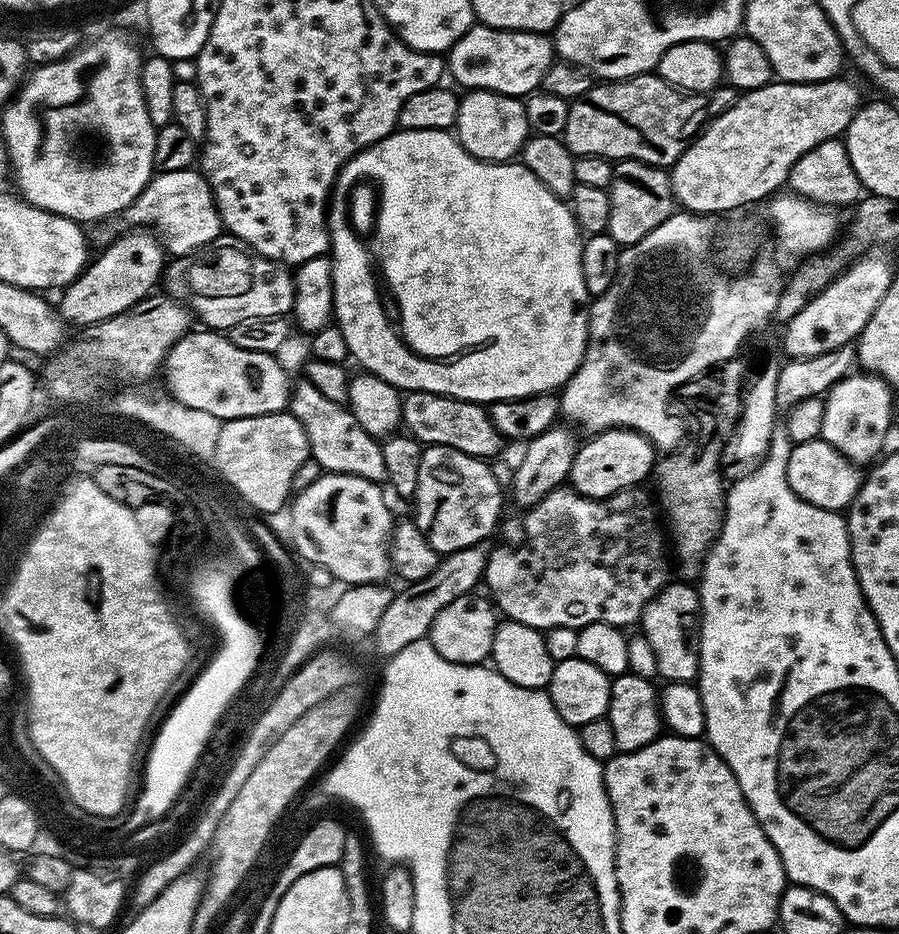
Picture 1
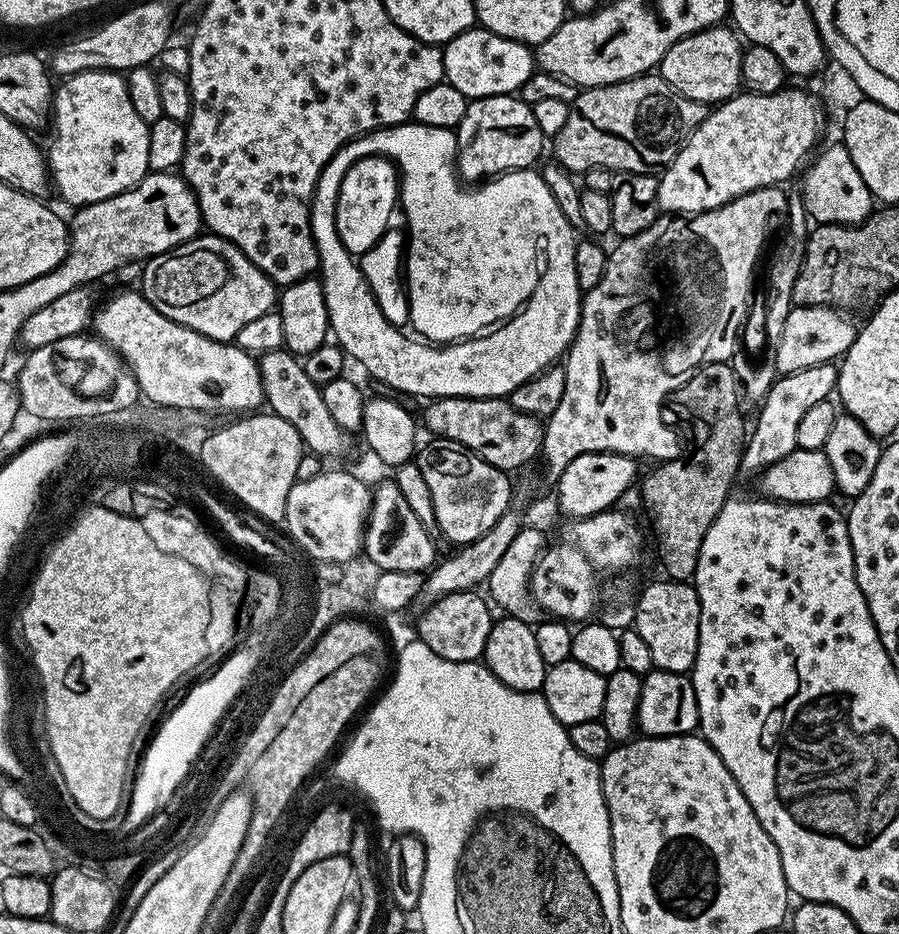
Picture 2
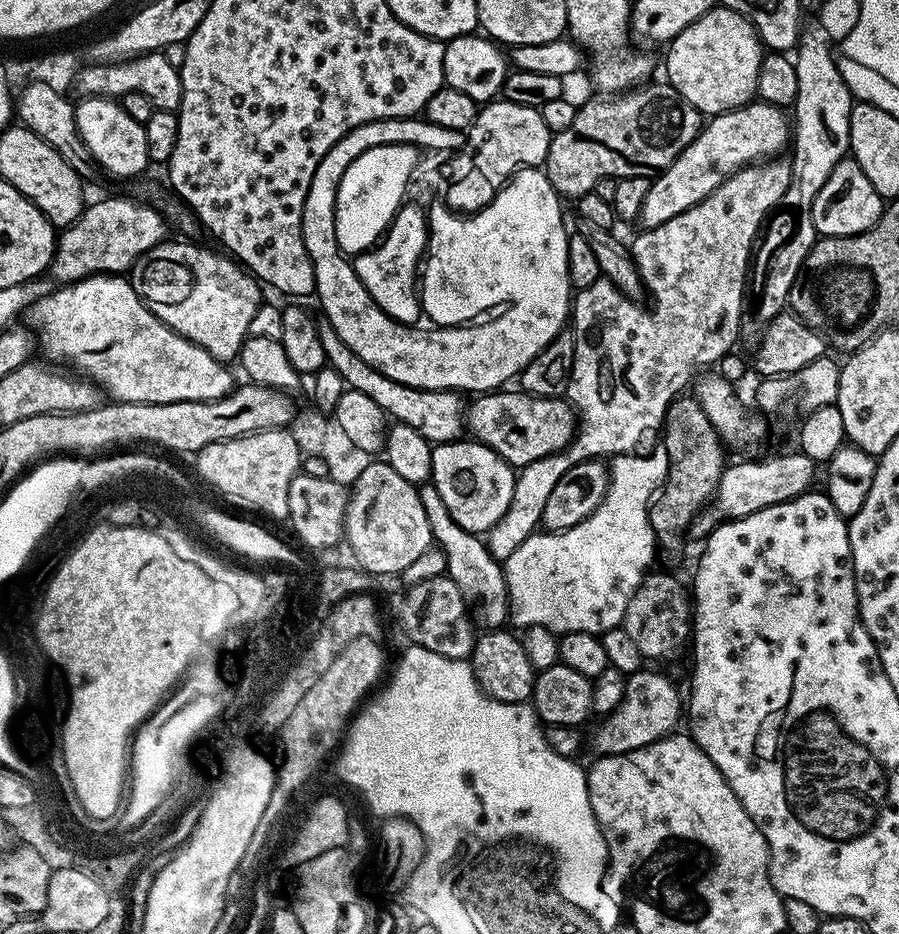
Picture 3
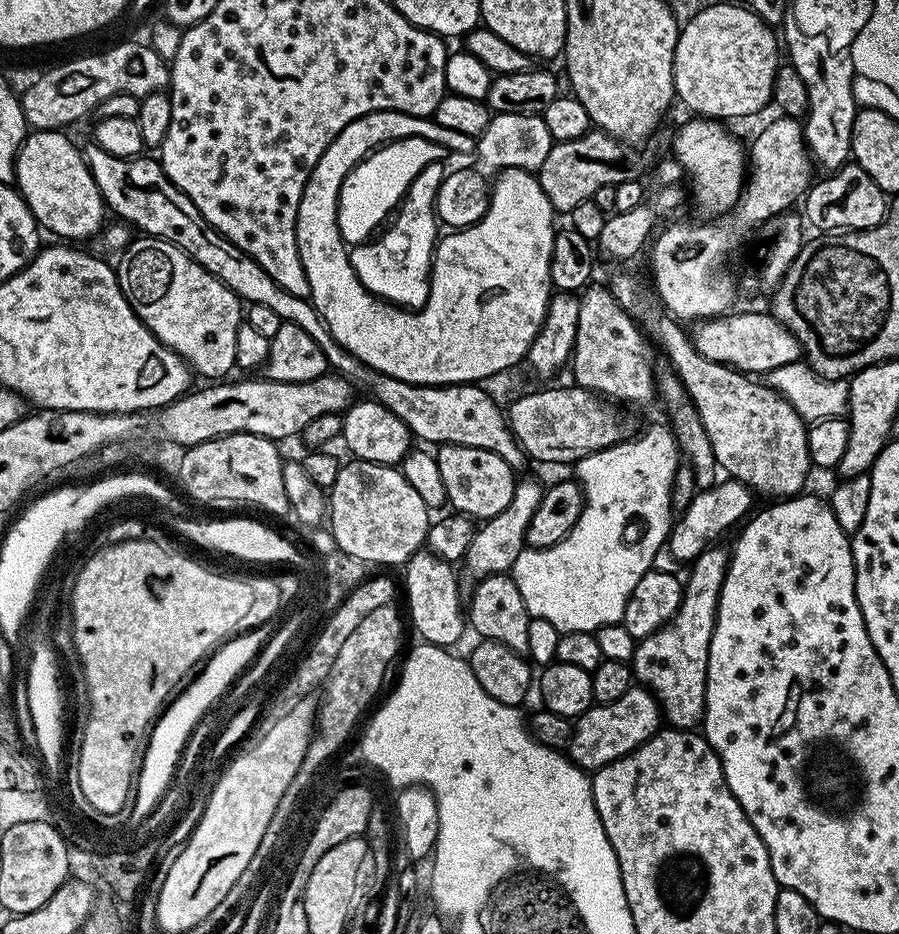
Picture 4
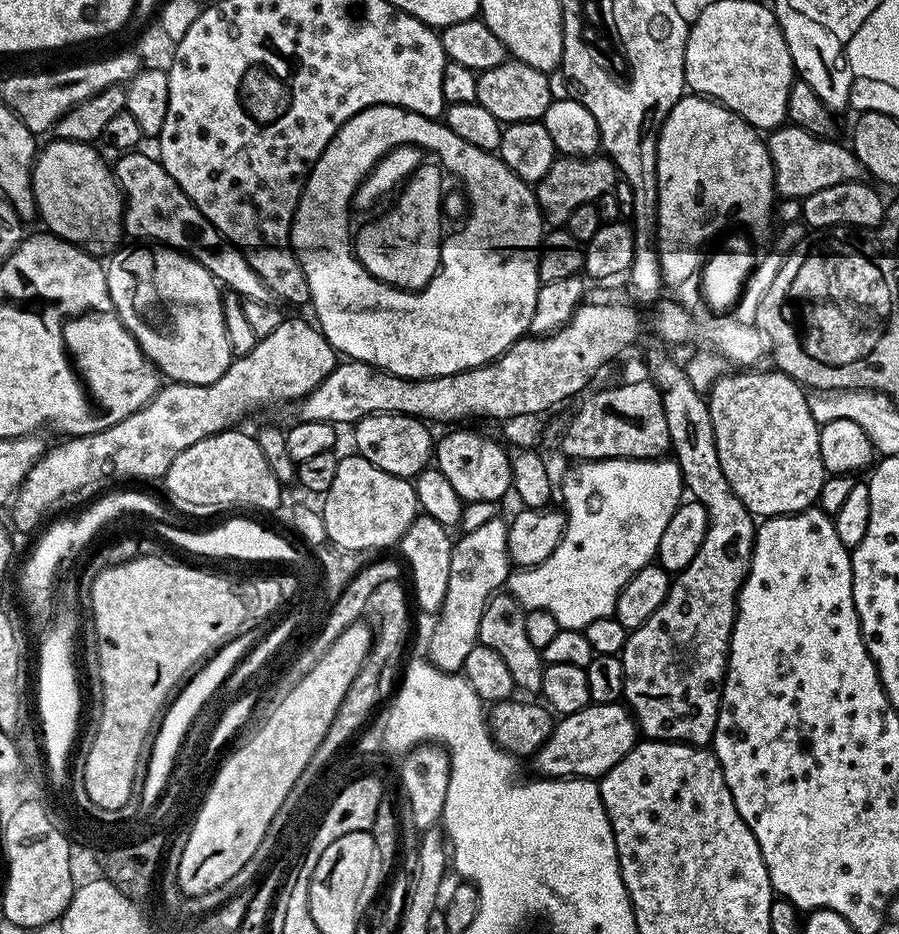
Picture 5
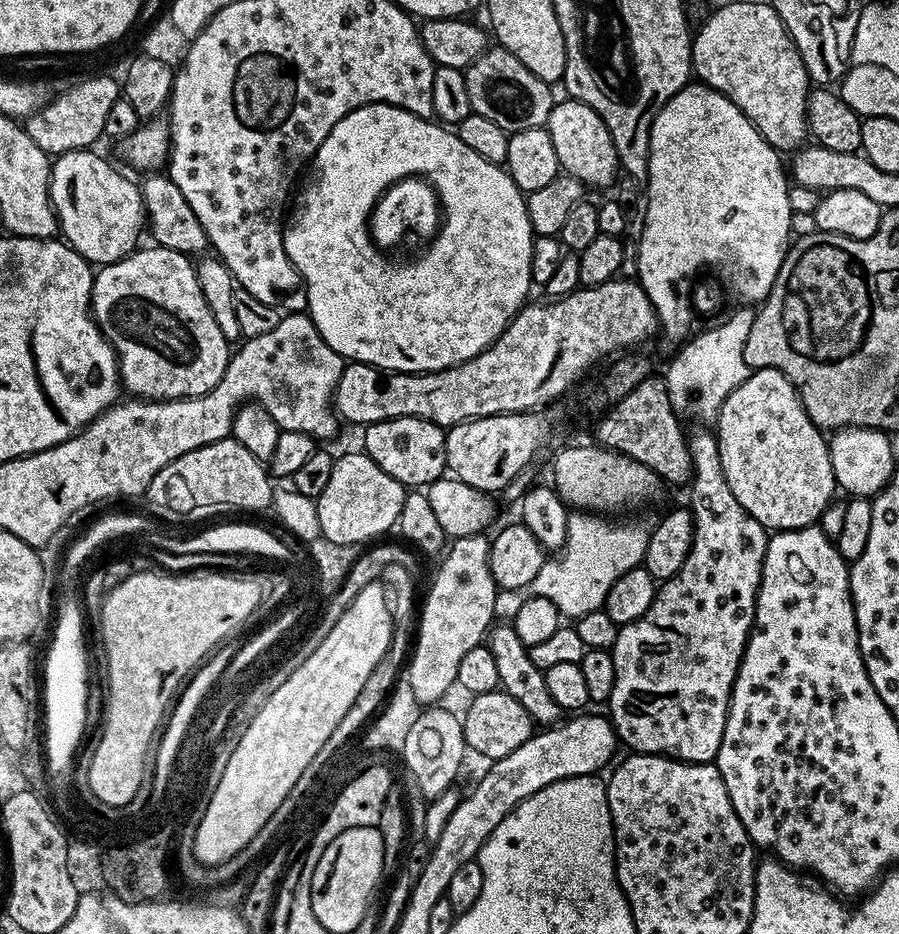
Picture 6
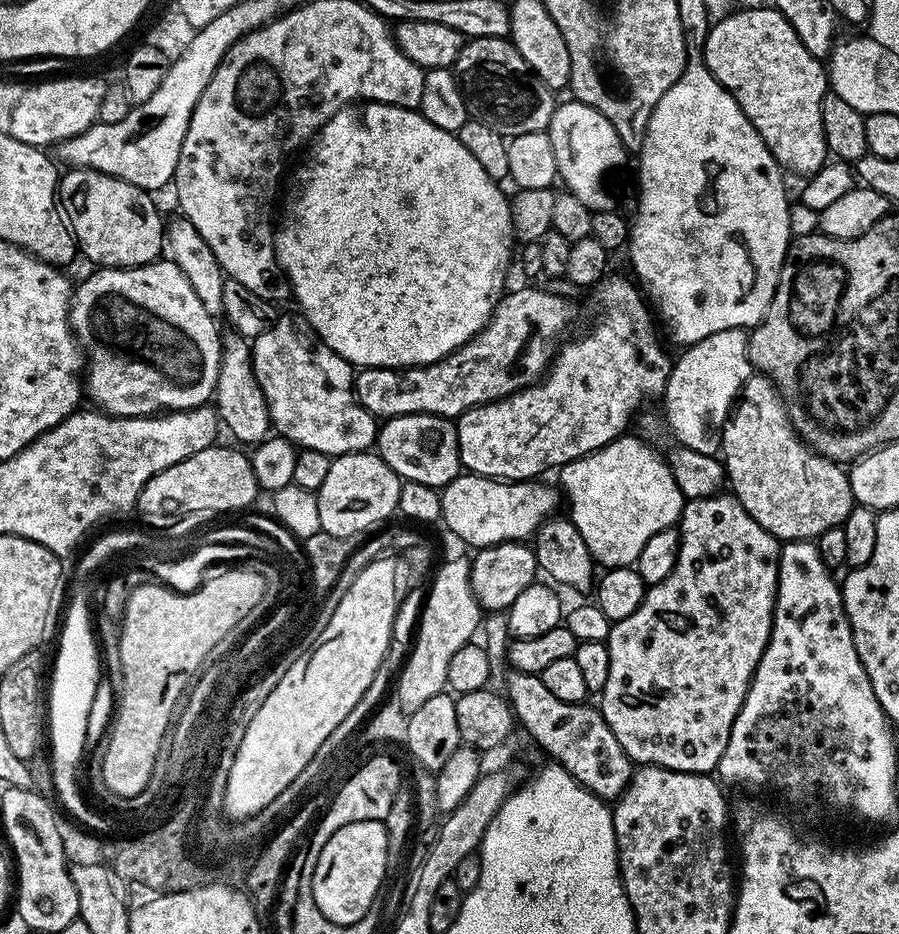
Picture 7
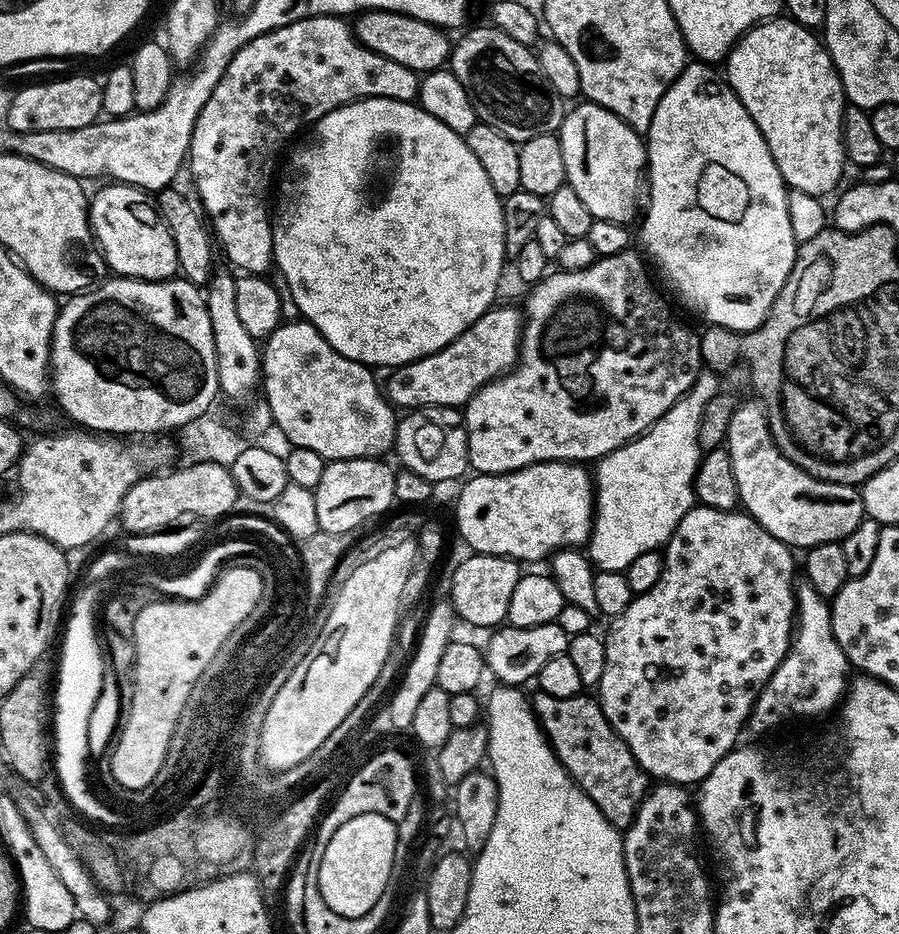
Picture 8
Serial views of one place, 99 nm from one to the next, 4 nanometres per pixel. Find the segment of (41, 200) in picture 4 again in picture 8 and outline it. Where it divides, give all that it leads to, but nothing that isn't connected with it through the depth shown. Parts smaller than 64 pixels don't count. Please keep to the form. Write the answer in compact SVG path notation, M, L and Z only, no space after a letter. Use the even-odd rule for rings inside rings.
M119 182L105 183L105 188L100 188L96 193L91 193L88 201L88 220L91 222L92 235L96 237L96 244L100 248L100 253L104 255L104 263L117 276L133 276L135 280L171 280L178 272L178 254L174 250L174 238L170 230L164 225L164 219L161 218L159 211L149 203L149 193L142 188L135 188L133 184L121 184Z

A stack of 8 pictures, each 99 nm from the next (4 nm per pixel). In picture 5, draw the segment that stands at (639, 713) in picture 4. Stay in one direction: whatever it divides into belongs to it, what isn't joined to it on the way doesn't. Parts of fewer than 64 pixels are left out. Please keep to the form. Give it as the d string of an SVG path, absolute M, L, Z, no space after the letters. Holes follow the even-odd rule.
M623 703L587 704L569 716L560 716L555 728L534 755L536 768L544 778L599 778L623 758L638 742L632 713Z

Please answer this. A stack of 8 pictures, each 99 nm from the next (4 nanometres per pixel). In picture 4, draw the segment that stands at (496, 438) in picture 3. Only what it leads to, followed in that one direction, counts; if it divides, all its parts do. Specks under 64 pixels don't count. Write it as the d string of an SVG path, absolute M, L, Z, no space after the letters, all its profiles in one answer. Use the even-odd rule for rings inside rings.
M544 386L541 392L528 392L525 396L520 396L512 405L506 408L506 417L508 422L508 428L512 431L513 437L520 444L520 448L524 451L525 456L529 461L541 460L544 464L569 464L569 466L575 465L580 459L586 458L590 454L594 454L596 451L606 450L608 447L612 447L615 444L623 441L625 437L629 435L628 424L615 412L613 405L609 403L607 399L601 398L597 393L588 391L587 388L579 386L571 386L572 388L548 388L552 386Z

